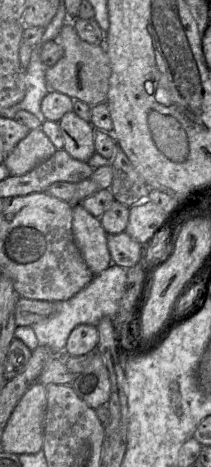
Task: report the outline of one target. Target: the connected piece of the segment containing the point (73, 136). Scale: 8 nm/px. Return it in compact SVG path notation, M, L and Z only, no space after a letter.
M73 110L58 121L64 140L65 151L74 159L88 162L96 152L94 146L95 128L91 122L81 119Z

